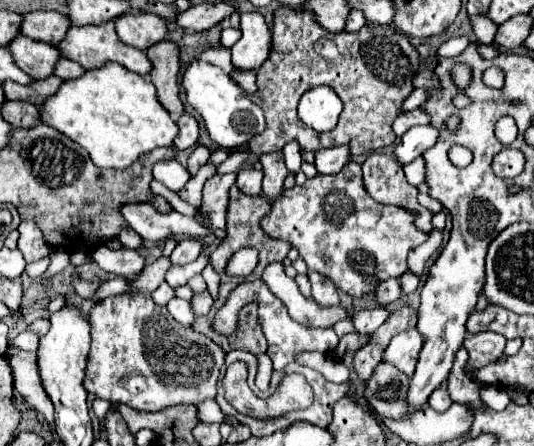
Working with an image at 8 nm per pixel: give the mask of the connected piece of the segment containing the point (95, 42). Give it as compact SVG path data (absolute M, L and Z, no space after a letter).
M108 22L108 24L100 24L100 26L72 26L68 30L68 36L62 40L62 44L58 46L58 50L64 54L64 58L70 58L70 60L76 60L78 64L82 64L86 70L96 70L96 68L102 68L104 64L108 62L118 62L122 64L124 68L130 68L132 72L144 76L144 78L150 78L150 72L152 72L152 62L148 58L146 52L138 50L138 48L130 48L126 44L122 44L116 36L116 28L114 28L114 22Z

